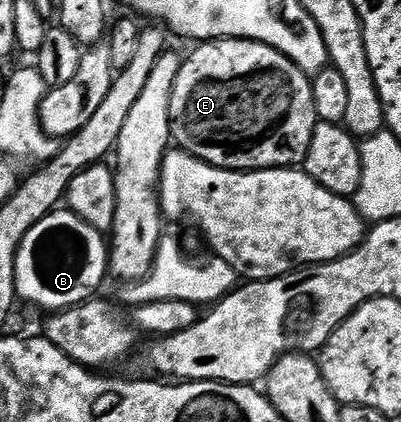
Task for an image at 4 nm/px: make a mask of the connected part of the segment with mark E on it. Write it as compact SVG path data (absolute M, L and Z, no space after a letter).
M211 40L197 45L198 48L182 61L180 74L176 74L176 86L172 90L172 106L170 107L170 134L173 143L183 152L189 152L198 160L211 164L214 168L227 168L229 172L252 172L264 168L289 168L305 161L314 128L319 124L316 114L316 102L312 94L312 80L307 73L300 71L284 54L280 54L272 46L261 44L255 40Z

